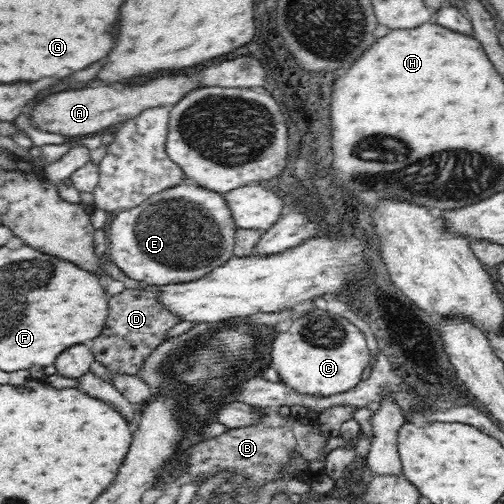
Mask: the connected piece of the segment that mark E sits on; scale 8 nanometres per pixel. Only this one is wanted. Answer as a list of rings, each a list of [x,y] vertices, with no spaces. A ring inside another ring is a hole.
[[[191,181],[153,194],[130,210],[118,211],[106,228],[114,264],[128,278],[158,286],[192,282],[224,266],[235,256],[238,230],[223,193]]]

